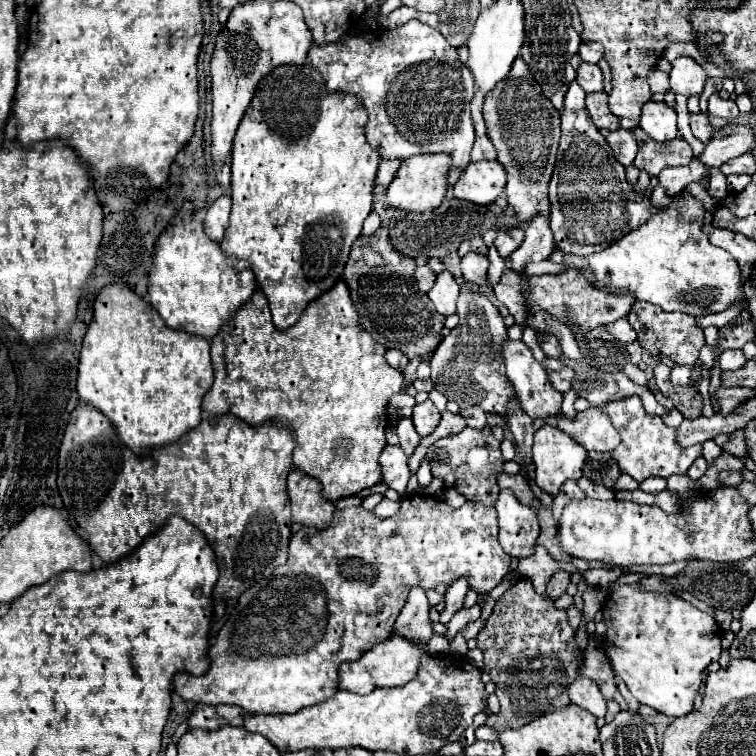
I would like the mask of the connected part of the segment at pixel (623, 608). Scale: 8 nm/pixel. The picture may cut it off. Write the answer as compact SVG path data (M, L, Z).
M618 584L606 604L602 606L602 620L606 624L606 636L602 640L604 654L612 664L616 676L624 680L632 696L670 718L686 716L694 708L694 696L700 688L702 670L720 658L720 634L716 620L708 614L682 600L672 592L650 592L644 590L642 584Z

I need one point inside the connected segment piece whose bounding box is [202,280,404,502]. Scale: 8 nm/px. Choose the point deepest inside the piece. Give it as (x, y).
(327, 379)

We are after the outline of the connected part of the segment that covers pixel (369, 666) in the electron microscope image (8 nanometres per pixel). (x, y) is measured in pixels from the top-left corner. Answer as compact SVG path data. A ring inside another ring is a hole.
M392 634L382 644L376 644L374 648L370 648L360 660L342 664L338 686L354 694L370 694L374 688L386 688L386 686L404 686L416 676L420 668L420 660L426 654L428 654L428 644L414 644L412 640L406 640L404 636Z

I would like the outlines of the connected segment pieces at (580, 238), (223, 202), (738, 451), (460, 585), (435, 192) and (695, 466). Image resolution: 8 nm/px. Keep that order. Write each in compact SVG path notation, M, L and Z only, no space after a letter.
M574 80L566 92L564 108L560 112L562 138L558 148L558 164L554 168L548 192L552 204L550 230L554 234L556 246L562 252L574 256L588 256L608 248L610 244L626 236L630 230L650 220L650 216L656 216L658 212L666 210L656 208L648 196L638 194L628 184L622 164L614 160L606 138L590 120L590 114L584 106L584 98L586 92Z
M220 196L214 200L214 204L206 210L204 218L204 232L210 240L220 242L224 238L224 232L228 228L228 216L230 216L230 196Z
M736 430L730 438L730 442L726 444L726 452L732 454L732 456L748 456L748 450L746 450L746 442L744 442L744 432L742 430Z
M458 578L458 580L454 580L454 584L450 584L450 588L446 590L446 594L444 594L444 602L446 602L446 608L444 608L444 612L440 614L440 622L442 624L446 624L452 616L454 616L454 612L458 612L462 606L464 606L464 596L466 596L466 592L468 592L468 580L466 578Z
M420 154L420 156L412 156L404 160L396 172L396 178L386 190L388 204L404 212L414 212L414 214L436 210L446 196L448 168L450 168L450 156L446 154Z
M703 457L698 458L688 469L687 475L693 481L697 481L707 471L709 465Z

